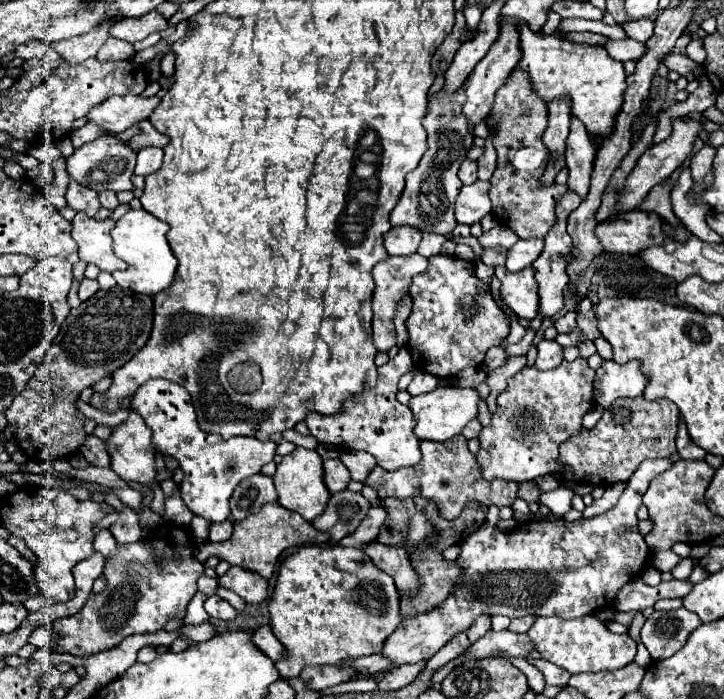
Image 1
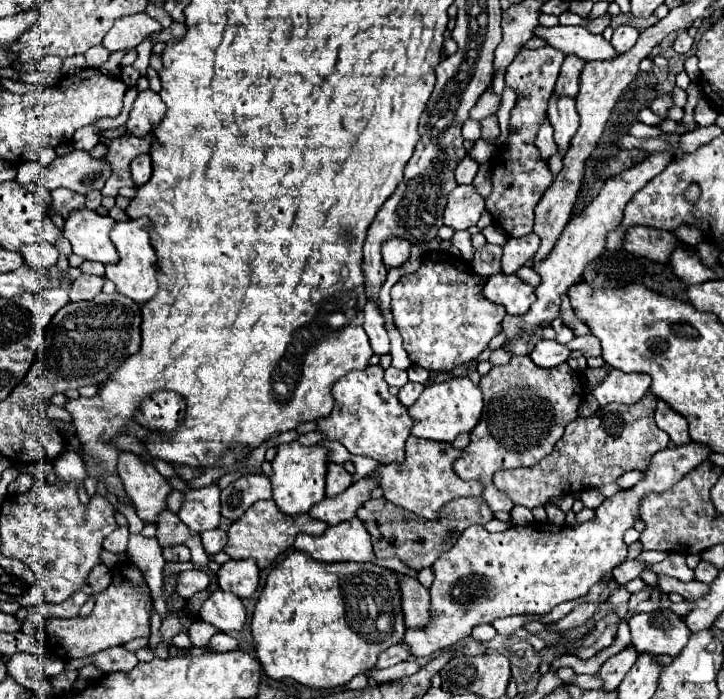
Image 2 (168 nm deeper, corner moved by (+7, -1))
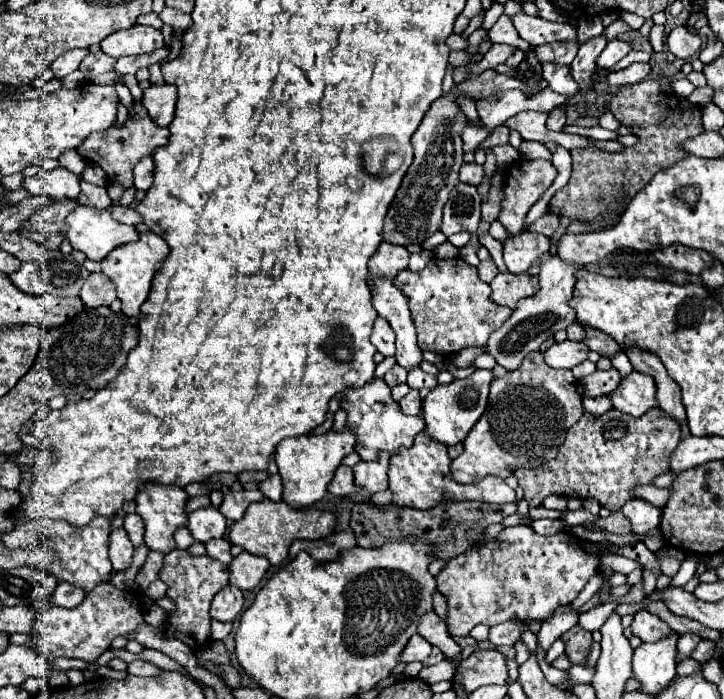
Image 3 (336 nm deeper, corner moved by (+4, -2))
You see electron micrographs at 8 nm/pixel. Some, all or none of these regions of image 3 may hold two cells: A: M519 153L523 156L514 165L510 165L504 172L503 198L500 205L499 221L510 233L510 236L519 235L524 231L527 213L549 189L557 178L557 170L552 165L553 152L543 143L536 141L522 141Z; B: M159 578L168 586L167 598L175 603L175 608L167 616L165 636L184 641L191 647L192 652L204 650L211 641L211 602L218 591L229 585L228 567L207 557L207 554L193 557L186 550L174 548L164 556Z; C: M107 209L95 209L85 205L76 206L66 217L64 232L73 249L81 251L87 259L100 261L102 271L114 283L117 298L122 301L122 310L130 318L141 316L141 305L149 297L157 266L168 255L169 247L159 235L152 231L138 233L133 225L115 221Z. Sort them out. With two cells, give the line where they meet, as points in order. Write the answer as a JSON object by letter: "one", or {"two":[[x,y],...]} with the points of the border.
{"A":{"two":[[522,157],[527,159],[542,158],[550,161]]},"B":"one","C":{"two":[[139,233],[135,240],[116,246],[100,261]]}}

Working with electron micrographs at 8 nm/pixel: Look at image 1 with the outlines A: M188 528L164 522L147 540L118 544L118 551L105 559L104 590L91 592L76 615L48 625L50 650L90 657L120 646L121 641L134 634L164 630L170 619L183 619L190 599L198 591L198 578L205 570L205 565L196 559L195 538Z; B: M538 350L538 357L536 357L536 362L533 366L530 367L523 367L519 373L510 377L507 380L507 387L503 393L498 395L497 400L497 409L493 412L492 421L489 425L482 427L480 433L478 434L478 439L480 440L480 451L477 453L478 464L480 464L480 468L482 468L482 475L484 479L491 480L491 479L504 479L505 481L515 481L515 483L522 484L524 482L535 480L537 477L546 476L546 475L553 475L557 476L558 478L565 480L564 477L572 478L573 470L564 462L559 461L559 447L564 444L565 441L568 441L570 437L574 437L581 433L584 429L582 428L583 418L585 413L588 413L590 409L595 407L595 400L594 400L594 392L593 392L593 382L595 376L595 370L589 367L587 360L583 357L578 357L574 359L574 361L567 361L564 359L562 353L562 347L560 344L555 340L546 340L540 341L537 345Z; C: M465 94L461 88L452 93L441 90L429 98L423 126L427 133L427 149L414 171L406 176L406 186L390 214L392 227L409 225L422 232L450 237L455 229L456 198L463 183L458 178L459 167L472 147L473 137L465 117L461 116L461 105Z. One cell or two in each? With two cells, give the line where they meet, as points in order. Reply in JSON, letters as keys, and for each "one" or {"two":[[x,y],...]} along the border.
{"A":"one","B":{"two":[[564,359],[554,368],[547,370],[538,370],[532,366]]},"C":"one"}

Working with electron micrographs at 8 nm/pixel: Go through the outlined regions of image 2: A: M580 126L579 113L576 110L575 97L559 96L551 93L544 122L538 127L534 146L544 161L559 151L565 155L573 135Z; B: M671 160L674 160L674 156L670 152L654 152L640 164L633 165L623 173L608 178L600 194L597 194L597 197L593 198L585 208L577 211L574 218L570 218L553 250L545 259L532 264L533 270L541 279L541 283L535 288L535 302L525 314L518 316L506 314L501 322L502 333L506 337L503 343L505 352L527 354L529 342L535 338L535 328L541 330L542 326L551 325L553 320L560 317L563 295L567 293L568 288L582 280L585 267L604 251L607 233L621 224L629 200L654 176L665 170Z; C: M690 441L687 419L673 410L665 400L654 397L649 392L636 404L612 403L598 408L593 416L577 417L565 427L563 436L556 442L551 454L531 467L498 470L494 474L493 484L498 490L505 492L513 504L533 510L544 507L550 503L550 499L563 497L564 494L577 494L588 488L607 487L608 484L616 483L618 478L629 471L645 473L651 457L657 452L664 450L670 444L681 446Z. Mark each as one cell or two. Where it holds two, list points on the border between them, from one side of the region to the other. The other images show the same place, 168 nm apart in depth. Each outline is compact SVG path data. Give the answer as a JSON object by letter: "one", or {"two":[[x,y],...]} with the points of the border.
{"A":{"two":[[545,117],[552,126],[553,139],[558,150]]},"B":"one","C":{"two":[[655,397],[654,422],[668,435],[671,443]]}}

